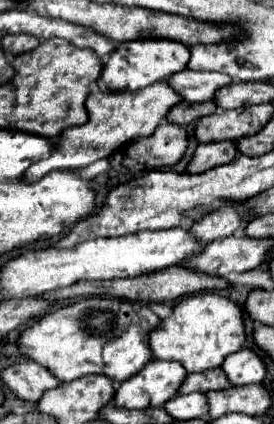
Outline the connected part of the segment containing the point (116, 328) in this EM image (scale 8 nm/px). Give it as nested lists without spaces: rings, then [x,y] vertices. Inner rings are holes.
[[[83,298],[71,306],[59,306],[39,318],[21,334],[19,348],[63,382],[87,374],[107,374],[115,382],[125,382],[153,360],[147,338],[159,324],[161,318],[153,314],[147,304],[119,298]]]

